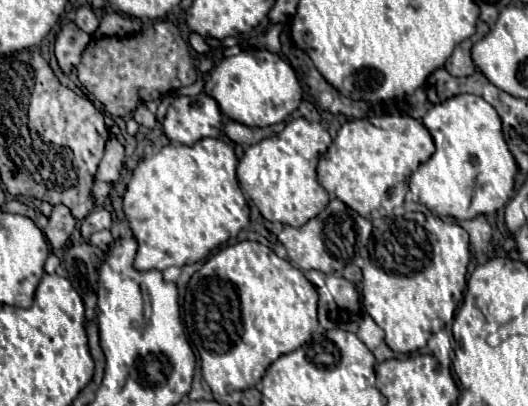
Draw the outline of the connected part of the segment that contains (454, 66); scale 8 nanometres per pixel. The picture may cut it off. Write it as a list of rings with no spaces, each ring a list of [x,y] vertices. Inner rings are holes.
[[[472,38],[460,42],[460,44],[456,46],[456,50],[452,52],[452,56],[446,60],[444,68],[446,68],[452,76],[470,76],[470,74],[474,74],[476,66],[474,66],[474,62],[472,62],[472,58],[470,58],[472,46],[474,46],[474,40],[472,40]]]

